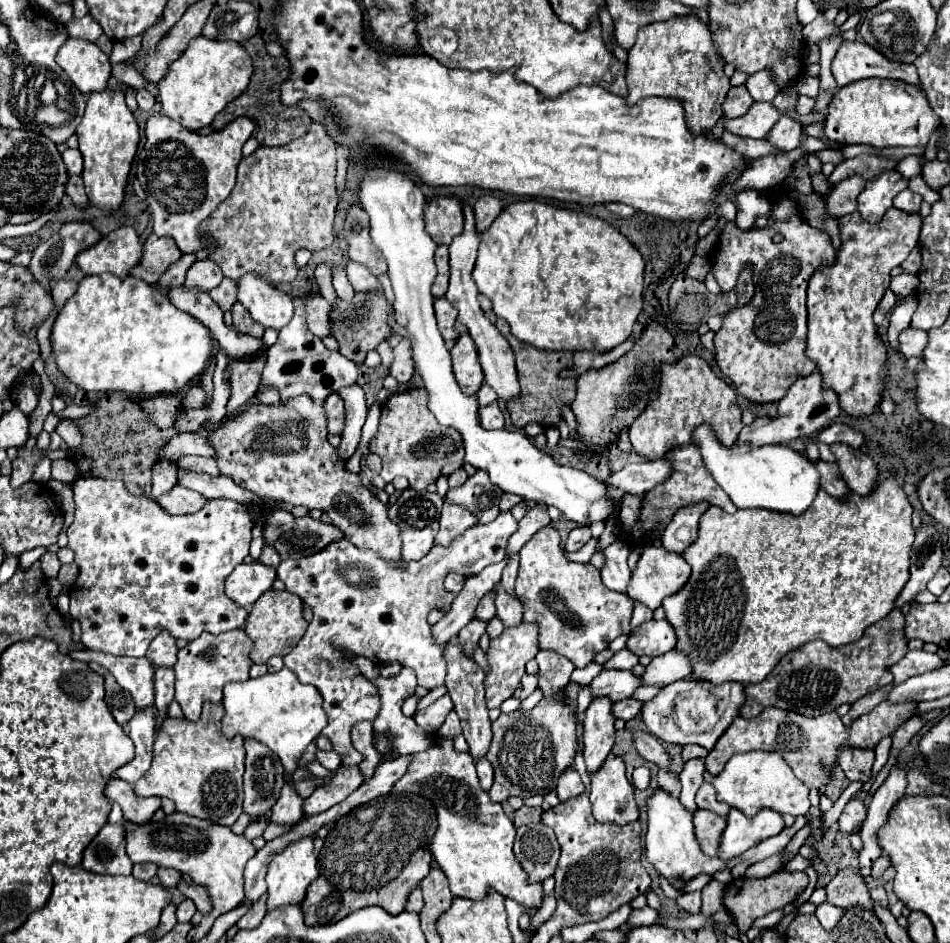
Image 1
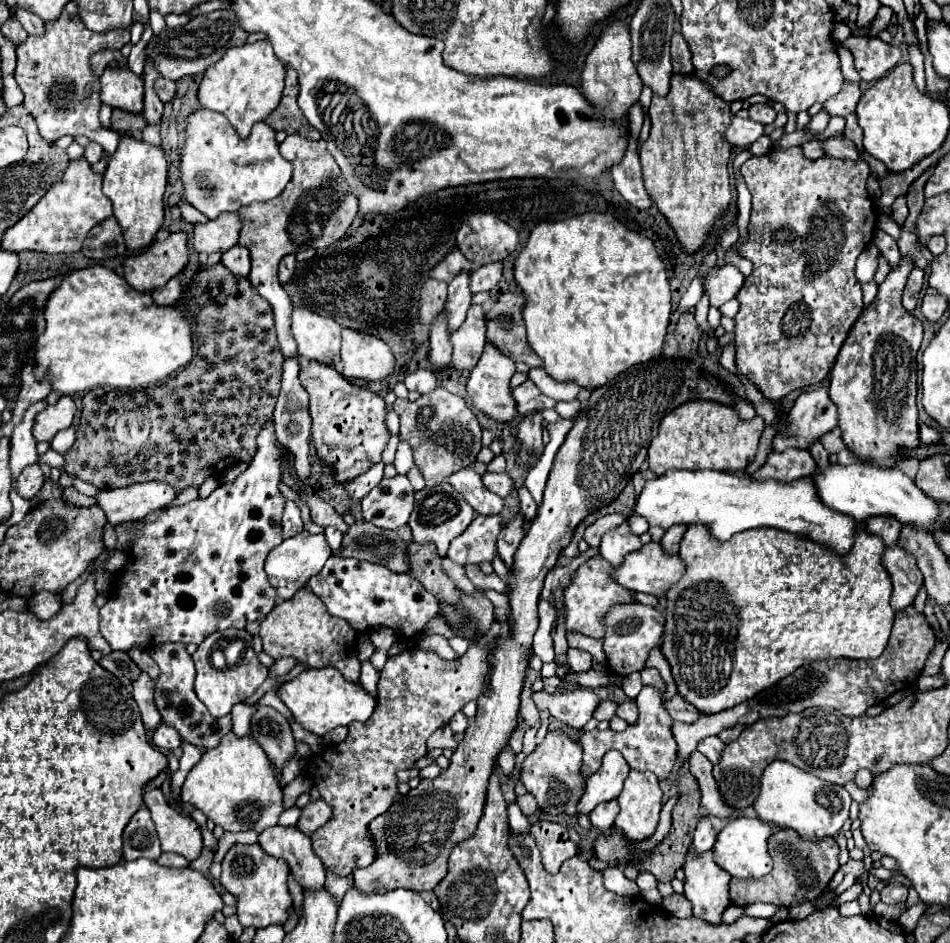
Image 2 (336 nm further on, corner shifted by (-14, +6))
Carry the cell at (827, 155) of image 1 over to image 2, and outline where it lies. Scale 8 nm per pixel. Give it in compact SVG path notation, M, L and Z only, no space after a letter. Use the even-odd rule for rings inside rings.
M807 140L801 148L803 148L803 154L805 154L807 158L811 158L811 160L817 159L824 155L822 144L817 140ZM819 144L821 148L819 147Z

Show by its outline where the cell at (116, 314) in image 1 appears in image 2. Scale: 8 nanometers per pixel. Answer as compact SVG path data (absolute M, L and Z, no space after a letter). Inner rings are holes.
M101 264L67 274L59 288L47 298L43 314L45 330L35 346L35 376L39 376L39 380L49 378L51 388L57 390L59 396L73 396L95 387L143 390L185 368L193 358L191 326L181 310L175 306L155 306L149 292L137 292L125 278Z

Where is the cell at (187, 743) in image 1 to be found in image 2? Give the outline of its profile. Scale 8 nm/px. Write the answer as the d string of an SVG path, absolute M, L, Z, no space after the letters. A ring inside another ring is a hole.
M233 732L227 734L217 748L203 754L201 762L189 772L181 788L181 798L203 810L207 818L227 832L263 832L275 826L283 812L283 792L267 754L251 736L237 738Z

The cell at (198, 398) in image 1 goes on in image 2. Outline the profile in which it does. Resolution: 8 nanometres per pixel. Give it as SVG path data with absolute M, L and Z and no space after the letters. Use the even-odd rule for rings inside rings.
M233 246L229 248L221 262L233 272L233 274L241 274L241 276L249 276L249 268L251 268L251 258L249 258L249 250L245 246Z

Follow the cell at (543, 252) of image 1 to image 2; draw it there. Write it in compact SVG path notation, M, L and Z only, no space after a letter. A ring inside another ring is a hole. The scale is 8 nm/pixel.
M585 212L567 220L537 224L527 246L519 252L513 272L527 296L523 310L527 340L553 380L575 382L581 388L593 390L631 366L645 364L663 352L671 316L665 264L647 236L625 228L611 214Z

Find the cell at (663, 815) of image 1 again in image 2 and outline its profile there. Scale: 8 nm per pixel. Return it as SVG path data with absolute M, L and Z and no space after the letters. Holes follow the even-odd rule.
M693 850L685 858L685 898L693 906L693 916L705 920L707 924L721 924L725 908L731 904L727 872L719 868L713 860L713 852L697 856Z

